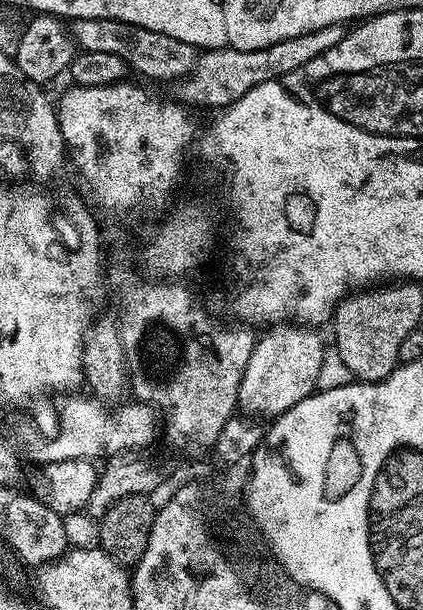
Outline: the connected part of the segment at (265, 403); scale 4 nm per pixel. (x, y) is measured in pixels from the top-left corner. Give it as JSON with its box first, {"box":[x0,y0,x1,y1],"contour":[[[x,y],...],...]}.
{"box":[238,323,325,419],"contour":[[[284,323],[267,332],[271,333],[256,340],[253,355],[249,355],[249,367],[245,367],[245,375],[241,375],[238,408],[251,419],[279,417],[301,403],[301,399],[316,392],[317,375],[325,350],[325,343],[315,334],[318,332],[307,327]]]}

